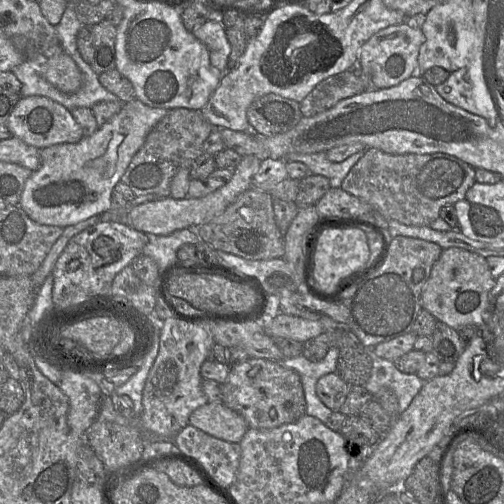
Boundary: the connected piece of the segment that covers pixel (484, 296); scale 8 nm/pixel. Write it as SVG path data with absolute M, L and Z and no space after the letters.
M457 247L444 249L421 292L421 306L437 321L455 330L467 325L480 326L487 317L488 296L494 285L486 258Z

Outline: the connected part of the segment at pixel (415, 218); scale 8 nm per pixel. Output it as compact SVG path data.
M367 148L340 188L370 204L386 220L429 226L439 217L441 207L466 199L467 190L475 182L475 168L449 154L389 154Z

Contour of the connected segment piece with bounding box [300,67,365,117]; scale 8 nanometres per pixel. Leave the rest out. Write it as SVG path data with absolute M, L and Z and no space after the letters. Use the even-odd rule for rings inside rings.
M359 68L349 69L330 76L319 84L300 102L303 117L312 117L334 107L340 100L365 91Z

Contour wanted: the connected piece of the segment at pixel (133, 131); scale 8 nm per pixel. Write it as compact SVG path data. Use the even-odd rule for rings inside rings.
M135 98L96 132L77 143L52 145L39 150L40 167L26 180L21 206L38 224L65 228L110 208L112 191L134 155L168 110L152 108Z

